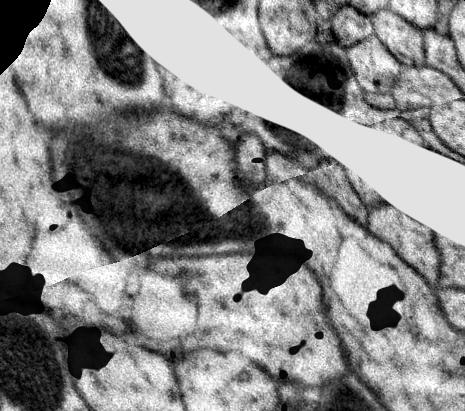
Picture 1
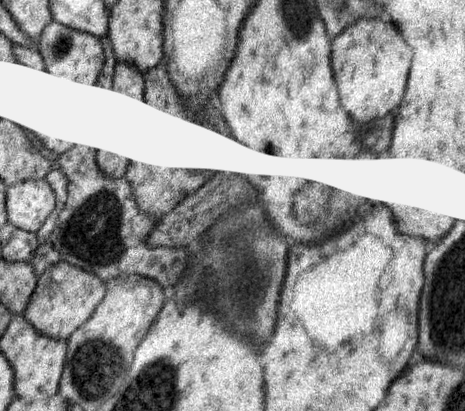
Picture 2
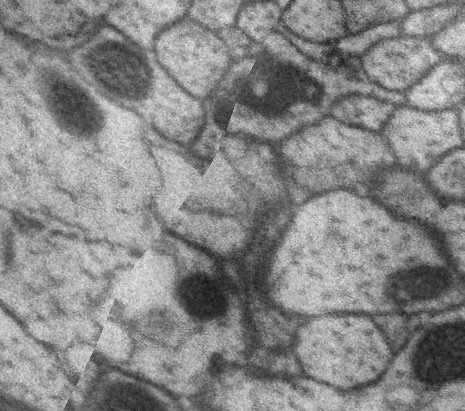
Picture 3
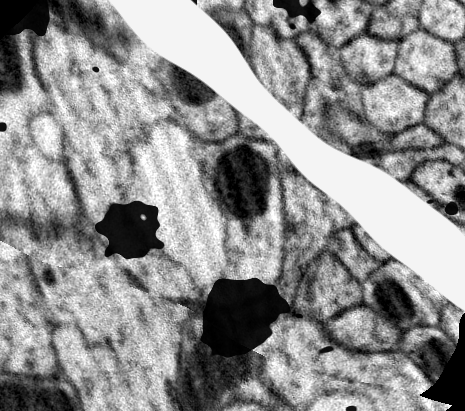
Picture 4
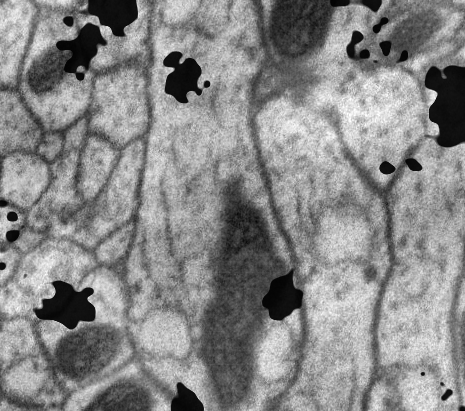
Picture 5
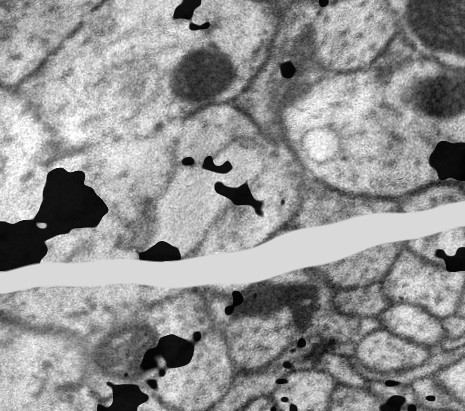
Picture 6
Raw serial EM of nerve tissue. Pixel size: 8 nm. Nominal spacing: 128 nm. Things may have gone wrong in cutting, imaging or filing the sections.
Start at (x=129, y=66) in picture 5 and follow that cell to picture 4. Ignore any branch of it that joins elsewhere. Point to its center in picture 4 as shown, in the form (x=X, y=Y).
(x=404, y=296)

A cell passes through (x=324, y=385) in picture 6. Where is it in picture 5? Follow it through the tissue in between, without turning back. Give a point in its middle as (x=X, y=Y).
(x=25, y=177)

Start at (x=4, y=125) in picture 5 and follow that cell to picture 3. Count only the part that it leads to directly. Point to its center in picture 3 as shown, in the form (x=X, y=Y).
(x=373, y=3)

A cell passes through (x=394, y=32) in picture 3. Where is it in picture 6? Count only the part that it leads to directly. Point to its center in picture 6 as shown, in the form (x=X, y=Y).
(x=338, y=366)

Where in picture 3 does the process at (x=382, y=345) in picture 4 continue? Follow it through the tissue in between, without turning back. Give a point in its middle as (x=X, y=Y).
(x=444, y=180)

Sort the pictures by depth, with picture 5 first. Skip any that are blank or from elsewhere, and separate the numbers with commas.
5, 1, 2, 3, 6, 4

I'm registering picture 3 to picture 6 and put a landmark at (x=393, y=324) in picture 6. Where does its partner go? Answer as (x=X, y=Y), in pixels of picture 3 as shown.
(x=406, y=99)

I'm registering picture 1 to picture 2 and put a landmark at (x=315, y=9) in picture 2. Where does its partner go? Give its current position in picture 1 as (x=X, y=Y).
(x=316, y=400)

